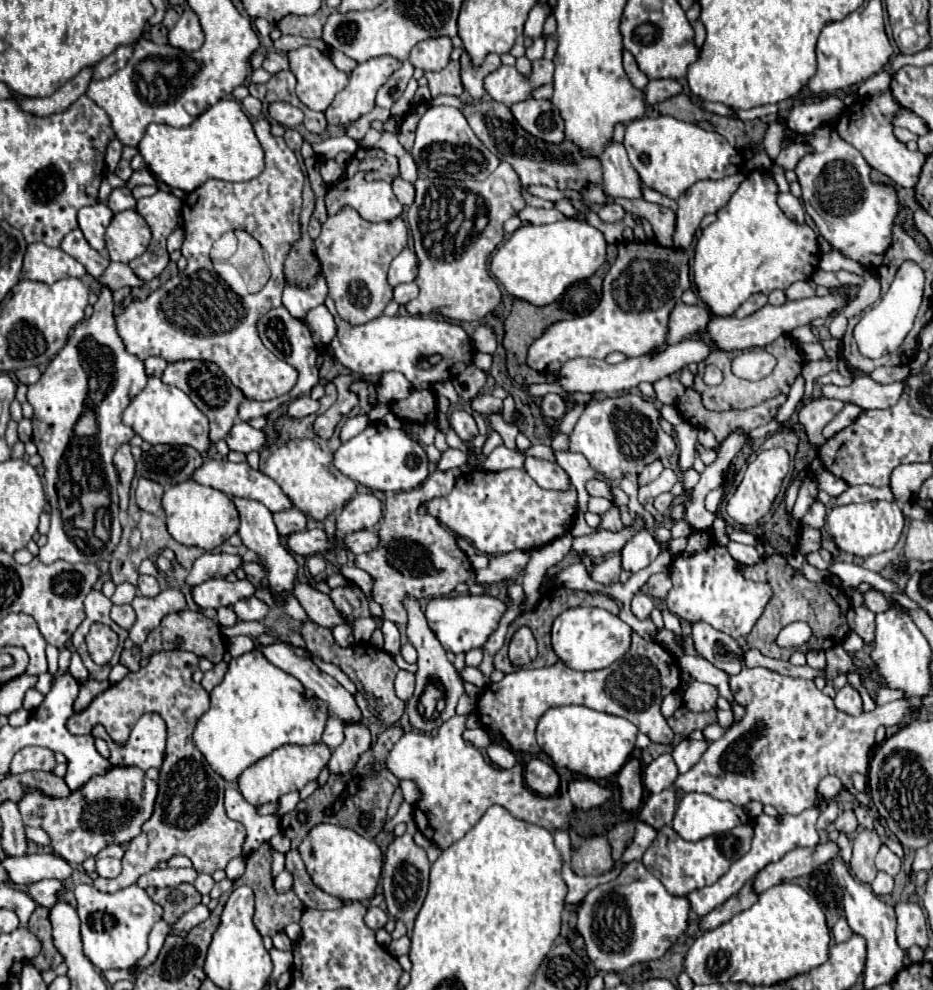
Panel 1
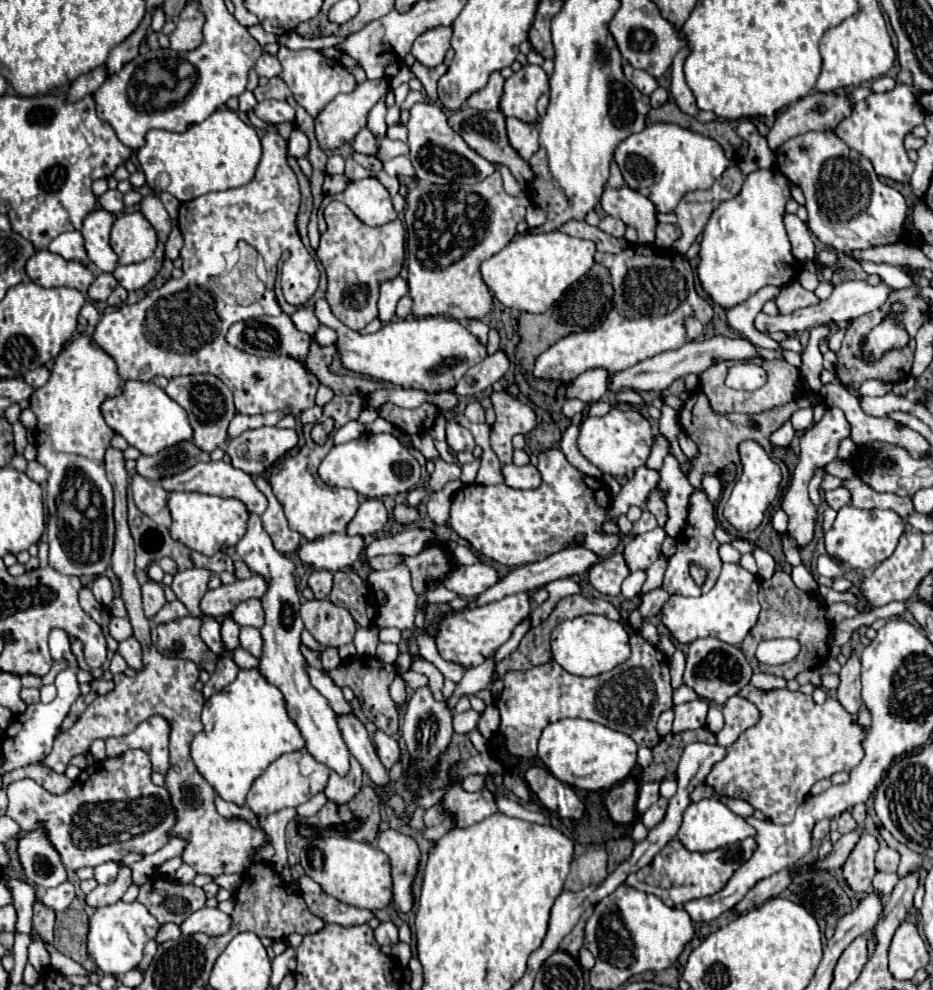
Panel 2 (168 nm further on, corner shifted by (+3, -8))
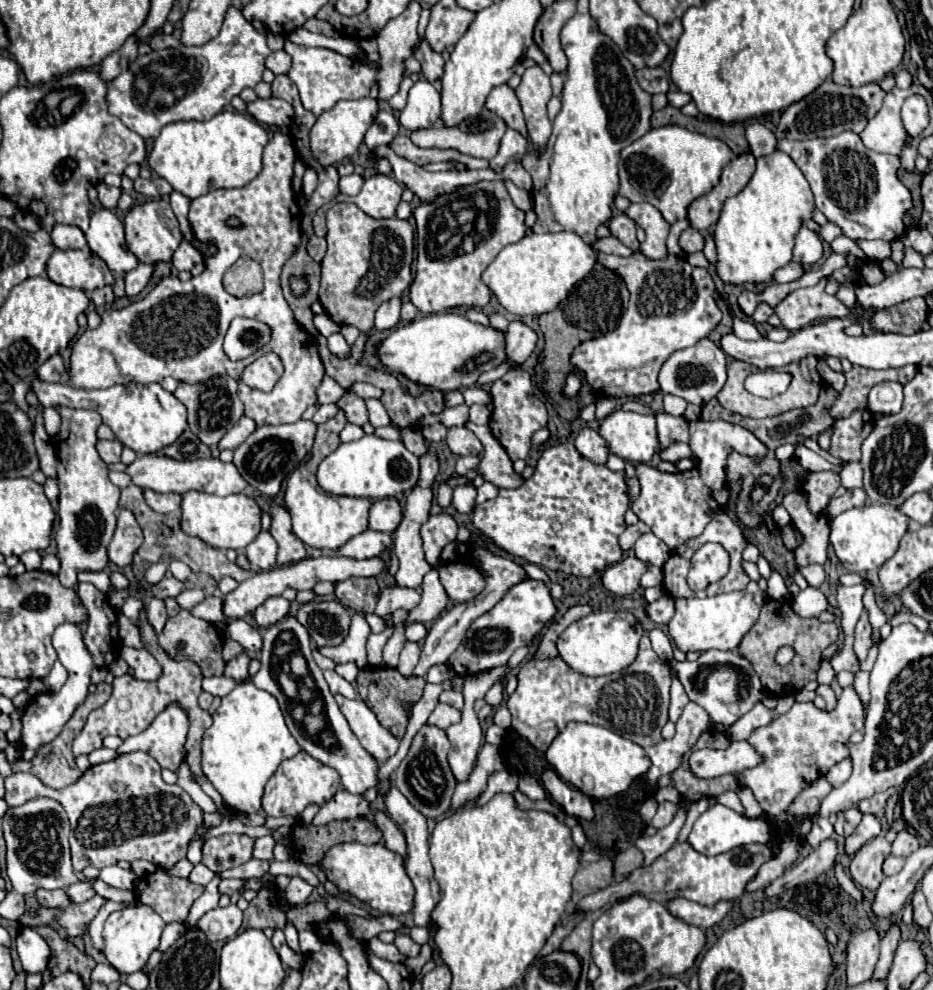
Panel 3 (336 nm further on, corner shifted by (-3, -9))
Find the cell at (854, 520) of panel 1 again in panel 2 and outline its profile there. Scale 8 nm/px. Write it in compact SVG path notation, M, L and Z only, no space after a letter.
M845 505L837 511L837 519L833 527L825 533L827 553L849 569L871 569L885 561L897 547L899 537L905 531L905 523L895 511L881 509L857 509L853 505Z

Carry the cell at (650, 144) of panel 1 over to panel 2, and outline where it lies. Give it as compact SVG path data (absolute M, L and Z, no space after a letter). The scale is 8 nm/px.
M653 123L641 133L621 141L615 149L615 161L625 183L633 191L651 199L659 213L673 213L685 193L709 189L713 181L731 165L715 139L671 123Z

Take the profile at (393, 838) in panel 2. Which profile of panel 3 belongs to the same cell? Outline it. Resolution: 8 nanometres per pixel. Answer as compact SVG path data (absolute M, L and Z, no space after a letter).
M377 812L375 820L377 820L377 828L381 828L381 832L383 832L385 846L389 850L401 854L403 858L407 858L407 842L405 842L403 832L399 830L399 826L387 814L383 814L383 812Z

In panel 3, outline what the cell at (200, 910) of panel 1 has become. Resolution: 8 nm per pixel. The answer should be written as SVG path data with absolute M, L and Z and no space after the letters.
M229 904L227 908L209 910L205 916L197 920L195 926L209 940L231 940L237 934L241 922L243 922L243 912L235 904Z

